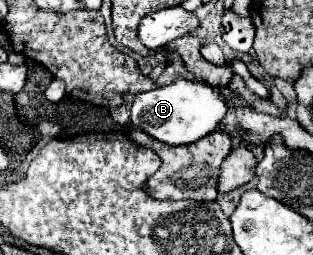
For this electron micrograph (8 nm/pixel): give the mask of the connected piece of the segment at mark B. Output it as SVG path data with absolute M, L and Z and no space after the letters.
M176 77L176 81L164 87L138 93L132 105L130 123L162 143L188 145L216 131L226 113L228 113L228 101L222 93L222 87L188 77Z

